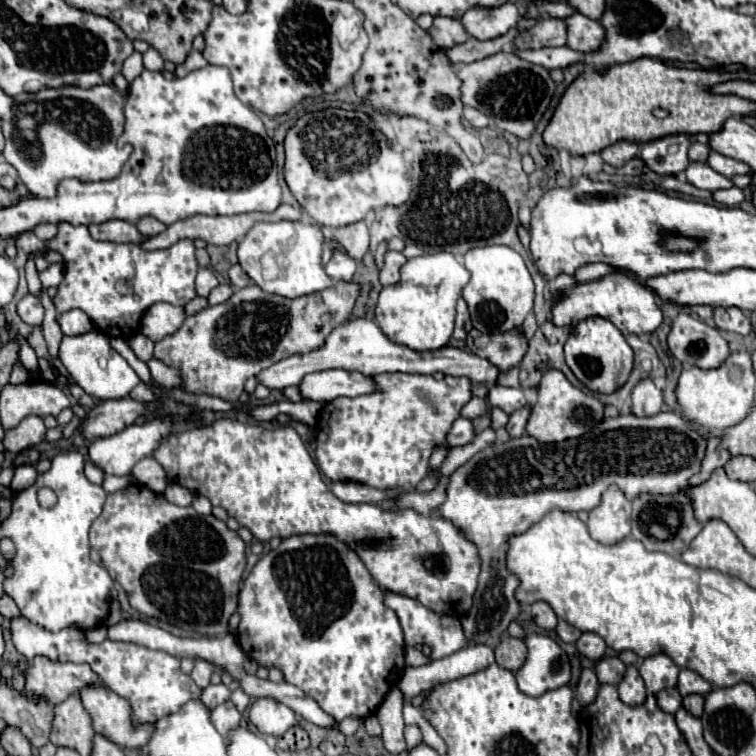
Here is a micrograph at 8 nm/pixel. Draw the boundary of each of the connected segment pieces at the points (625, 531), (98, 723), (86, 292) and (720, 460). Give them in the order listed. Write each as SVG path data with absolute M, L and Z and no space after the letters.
M608 487L608 491L602 495L600 505L594 507L588 517L592 539L604 545L622 541L630 535L630 515L632 501L618 487Z
M94 683L94 685L88 685L88 687L82 687L78 691L80 699L82 699L82 705L84 709L88 711L88 715L92 717L92 727L96 733L104 735L106 739L114 741L116 745L120 747L134 747L134 749L140 749L142 745L148 743L152 731L154 731L154 725L140 725L140 727L132 727L130 725L130 715L132 715L132 709L130 709L130 703L122 697L118 697L116 693L112 693L108 687L100 685L100 683Z
M64 221L58 223L56 237L44 241L44 245L58 251L66 267L64 281L52 299L56 311L64 313L70 309L82 309L102 335L130 339L138 333L140 319L150 305L158 301L186 305L196 297L194 279L198 261L190 239L182 239L168 249L146 251L134 243L96 241L86 225L70 225Z
M710 437L708 439L708 445L706 445L706 457L704 457L704 463L700 467L700 471L696 475L692 475L692 479L688 481L688 487L696 487L696 483L704 483L710 479L712 471L716 471L718 467L724 467L726 461L730 459L730 453L728 451L716 451L716 445L718 445L718 437Z

